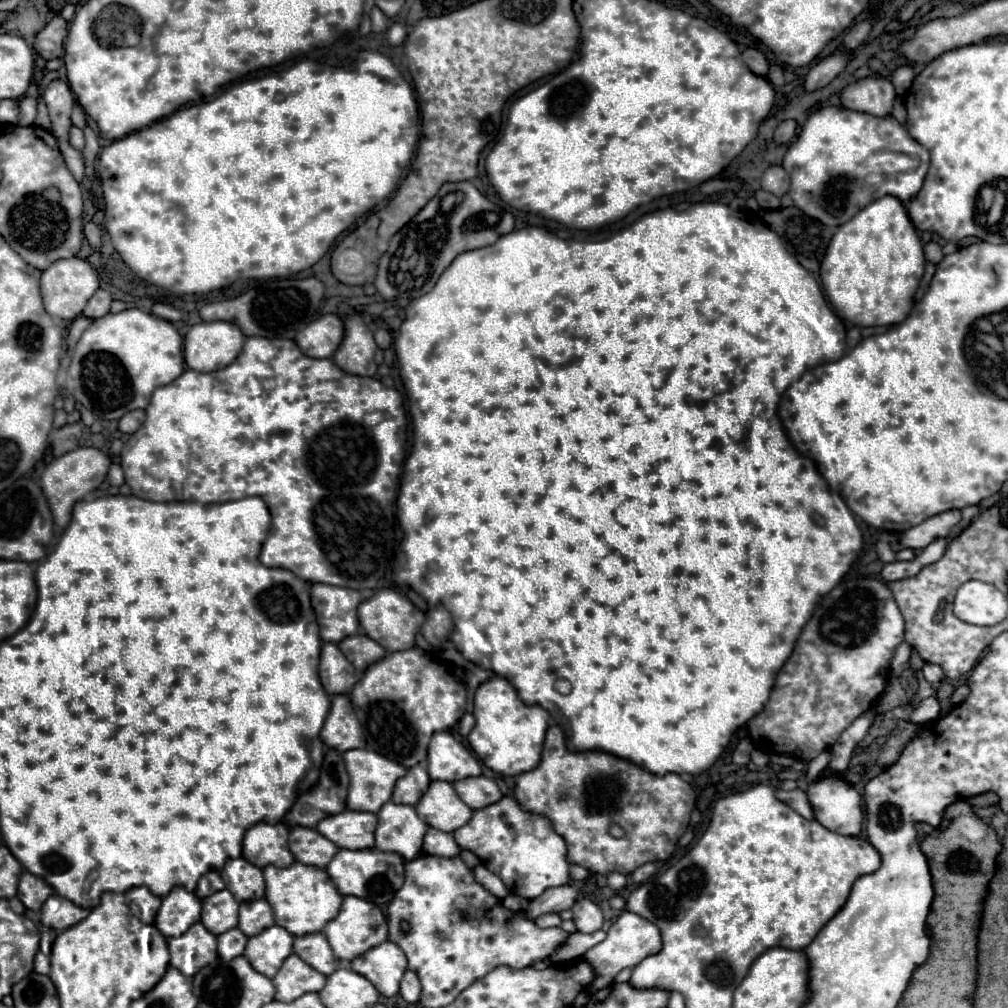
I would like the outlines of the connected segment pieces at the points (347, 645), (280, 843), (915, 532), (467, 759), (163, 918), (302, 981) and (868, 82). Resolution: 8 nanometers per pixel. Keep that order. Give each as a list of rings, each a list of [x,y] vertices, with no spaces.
[[[366,635],[346,637],[344,641],[338,643],[338,647],[346,655],[346,659],[356,667],[356,671],[364,671],[370,665],[374,665],[374,661],[380,661],[382,657],[386,657],[386,651]]]
[[[256,823],[244,835],[242,857],[246,857],[252,865],[258,865],[260,869],[266,865],[292,865],[294,855],[288,849],[288,827],[284,823]]]
[[[958,509],[944,511],[940,515],[934,515],[926,521],[922,521],[920,525],[914,525],[908,531],[904,531],[900,535],[900,543],[902,543],[902,547],[910,547],[914,551],[920,551],[926,545],[930,545],[932,541],[948,537],[950,531],[960,523],[960,519],[962,519],[962,515]]]
[[[434,733],[428,745],[428,765],[430,779],[440,781],[460,781],[466,777],[482,775],[482,767],[478,759],[450,733]]]
[[[174,887],[168,897],[162,899],[162,907],[156,915],[154,925],[164,937],[180,937],[190,925],[200,921],[202,903],[184,887]]]
[[[290,955],[272,979],[276,987],[276,1001],[290,1003],[304,993],[318,993],[326,985],[326,977],[306,965],[298,955]]]
[[[860,79],[848,85],[840,93],[840,101],[846,109],[858,113],[870,113],[874,117],[888,117],[896,99],[894,85],[888,79]]]

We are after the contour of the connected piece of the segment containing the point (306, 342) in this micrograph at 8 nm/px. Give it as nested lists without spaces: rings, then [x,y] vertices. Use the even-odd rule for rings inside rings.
[[[322,315],[298,331],[296,343],[308,357],[332,357],[344,337],[344,325],[338,315]]]

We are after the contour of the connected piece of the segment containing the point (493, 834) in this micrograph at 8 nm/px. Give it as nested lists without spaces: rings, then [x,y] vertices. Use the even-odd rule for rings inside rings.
[[[502,797],[498,803],[474,811],[472,819],[462,829],[454,831],[454,839],[460,849],[468,849],[478,855],[510,891],[524,899],[540,897],[550,887],[570,883],[570,865],[566,861],[566,843],[562,835],[554,833],[548,817],[522,811],[512,797]]]

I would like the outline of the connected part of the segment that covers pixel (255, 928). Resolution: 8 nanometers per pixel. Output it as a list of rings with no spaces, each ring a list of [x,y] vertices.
[[[256,899],[256,901],[246,901],[240,905],[240,921],[238,929],[246,933],[246,937],[258,935],[264,929],[274,925],[274,913],[266,899]]]

